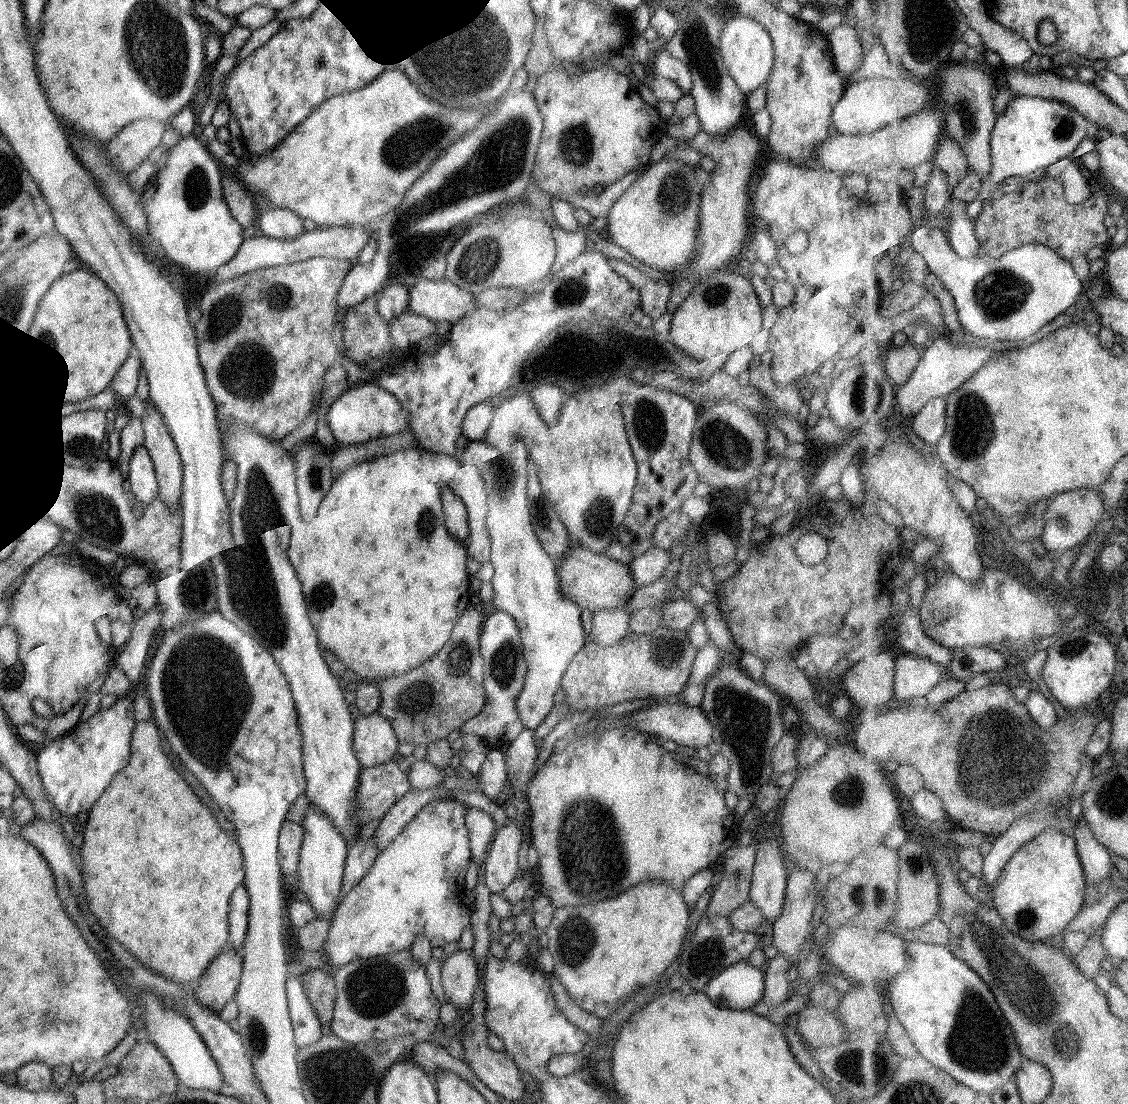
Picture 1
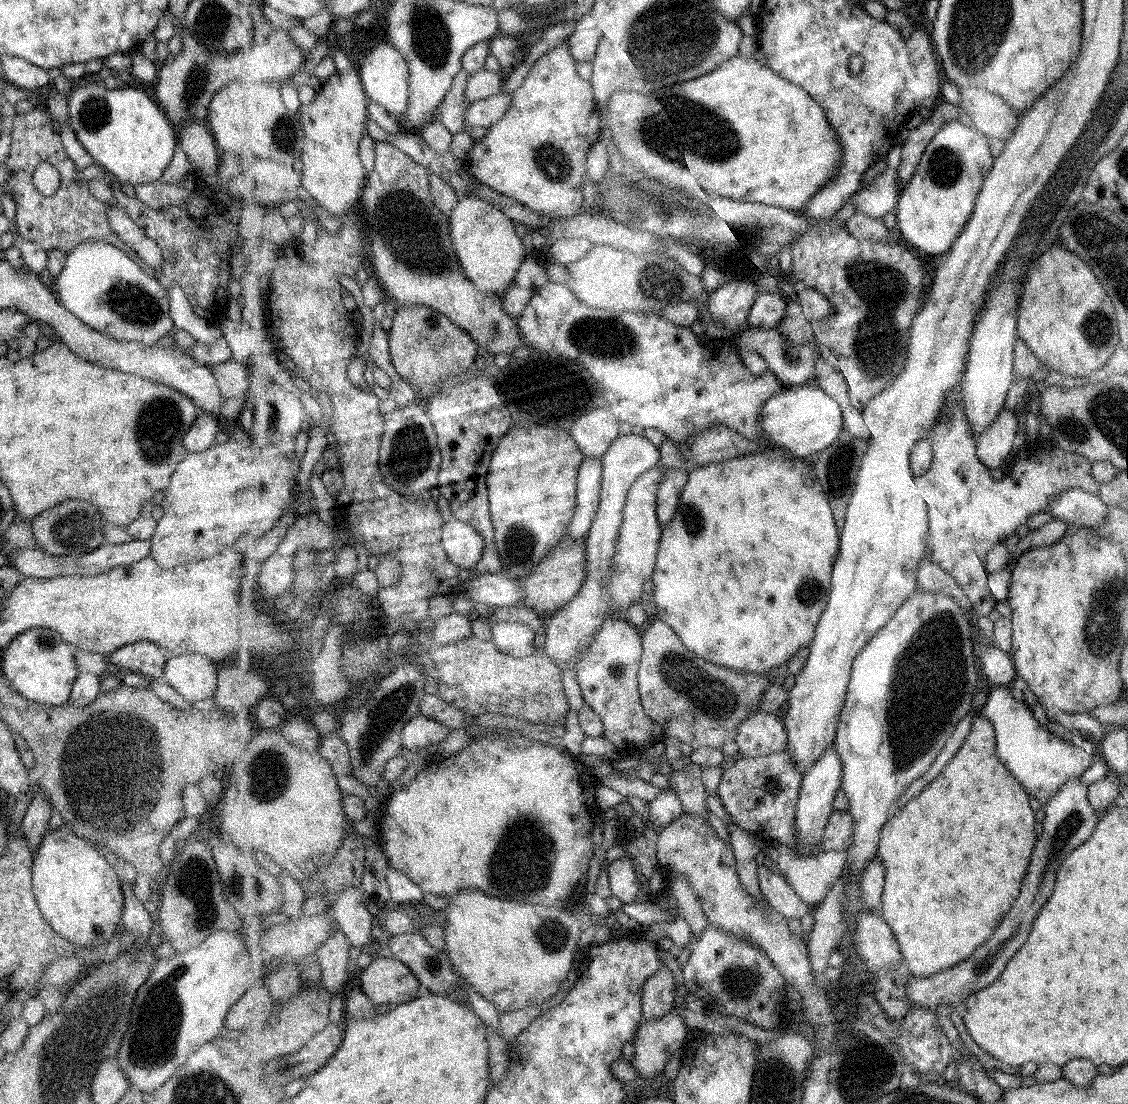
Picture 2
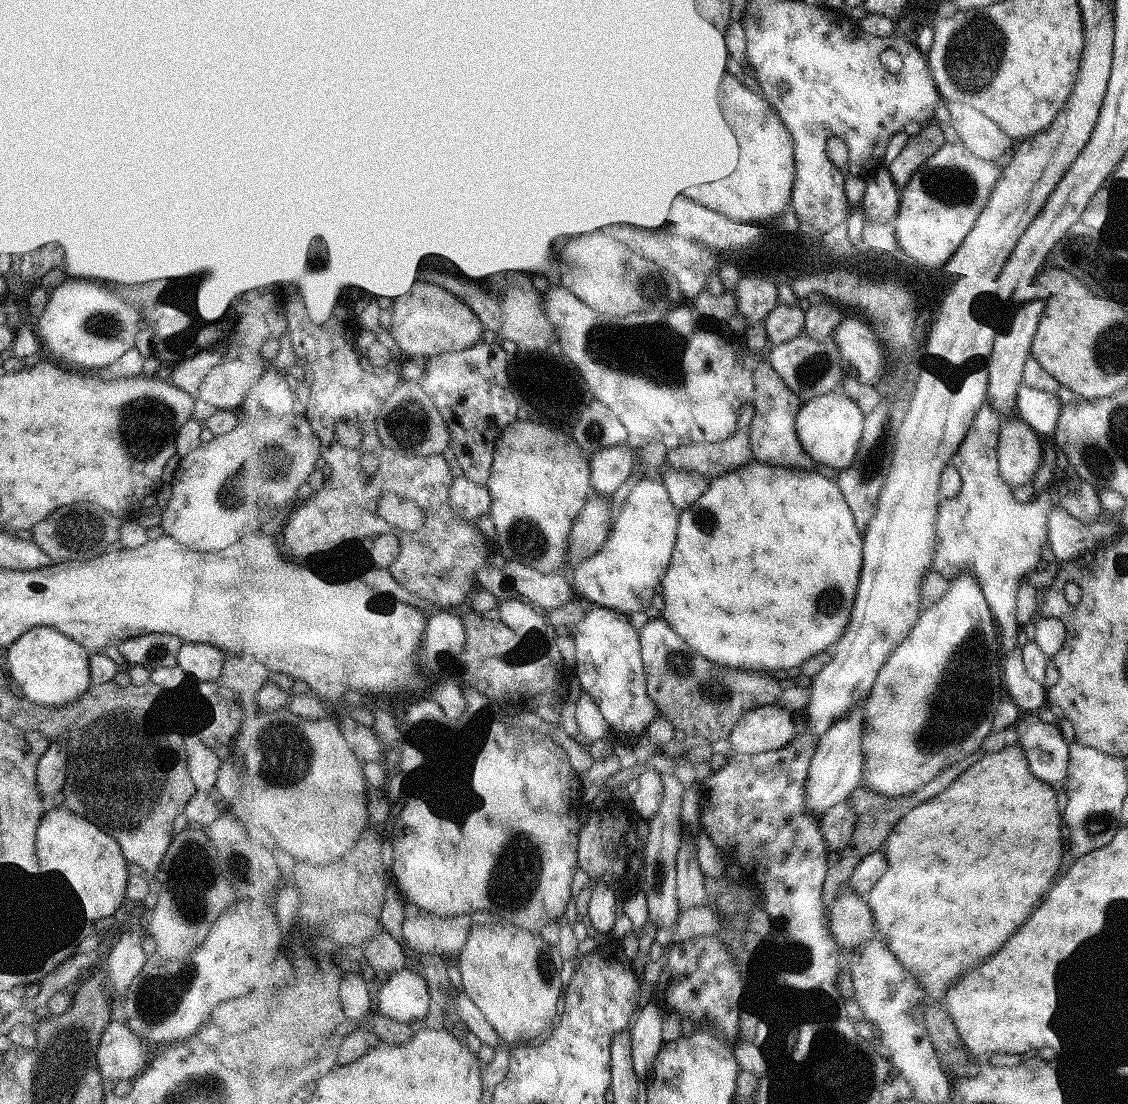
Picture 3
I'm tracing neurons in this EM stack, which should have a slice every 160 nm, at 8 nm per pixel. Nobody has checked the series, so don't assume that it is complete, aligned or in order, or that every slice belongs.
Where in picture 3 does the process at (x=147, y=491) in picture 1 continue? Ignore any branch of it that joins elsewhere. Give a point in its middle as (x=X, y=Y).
(x=1022, y=451)

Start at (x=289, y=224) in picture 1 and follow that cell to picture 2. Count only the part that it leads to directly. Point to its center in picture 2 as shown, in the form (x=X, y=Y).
(x=879, y=199)

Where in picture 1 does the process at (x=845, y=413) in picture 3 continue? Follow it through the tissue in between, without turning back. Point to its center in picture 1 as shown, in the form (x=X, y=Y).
(x=364, y=411)

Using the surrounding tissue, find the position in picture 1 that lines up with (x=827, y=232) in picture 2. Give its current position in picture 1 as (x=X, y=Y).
(x=306, y=245)

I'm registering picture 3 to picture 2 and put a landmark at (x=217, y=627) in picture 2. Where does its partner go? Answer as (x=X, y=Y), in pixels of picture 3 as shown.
(x=221, y=613)

